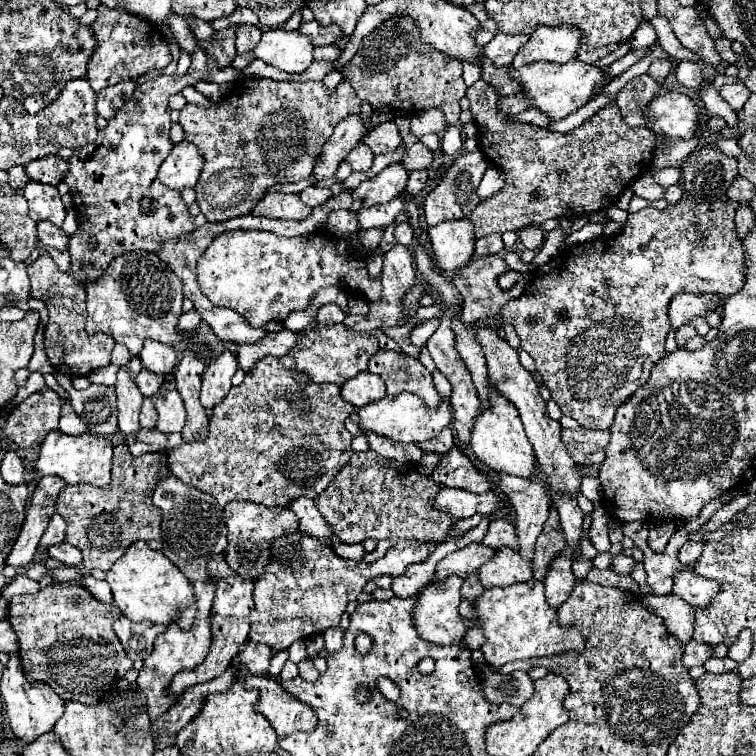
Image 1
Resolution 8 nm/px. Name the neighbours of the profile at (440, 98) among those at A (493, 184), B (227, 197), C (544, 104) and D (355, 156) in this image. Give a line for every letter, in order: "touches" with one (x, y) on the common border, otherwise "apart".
A: apart
B: touches (353, 89)
C: apart
D: apart

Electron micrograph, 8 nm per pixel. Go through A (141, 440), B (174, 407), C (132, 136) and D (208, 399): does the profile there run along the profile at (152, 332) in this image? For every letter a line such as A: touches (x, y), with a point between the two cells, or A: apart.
A: apart
B: apart
C: touches (114, 257)
D: touches (222, 352)

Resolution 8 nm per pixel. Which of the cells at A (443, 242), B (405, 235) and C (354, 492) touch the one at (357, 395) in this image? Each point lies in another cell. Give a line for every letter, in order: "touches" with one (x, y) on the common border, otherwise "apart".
A: apart
B: apart
C: apart

